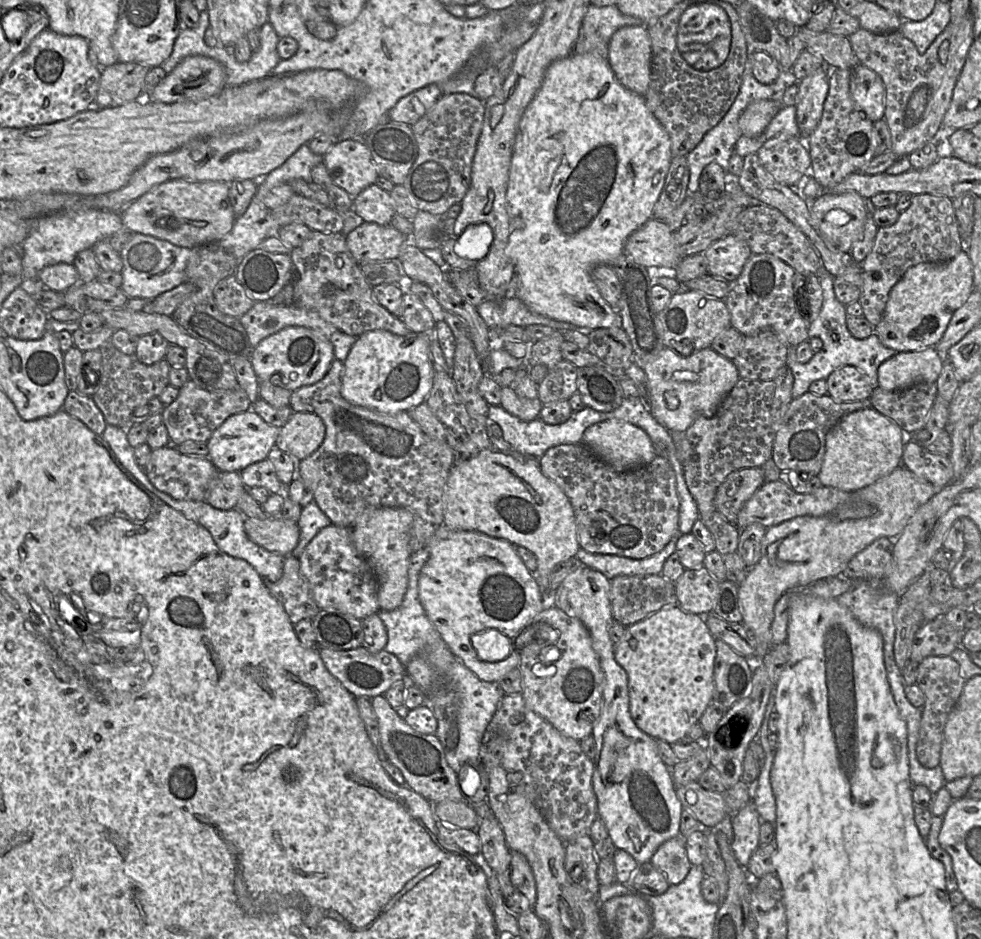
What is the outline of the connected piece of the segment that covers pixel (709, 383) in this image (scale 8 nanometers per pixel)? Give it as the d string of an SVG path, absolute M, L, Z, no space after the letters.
M664 347L652 362L640 365L649 385L649 412L669 431L685 432L699 417L713 417L740 379L735 364L711 348L683 356Z

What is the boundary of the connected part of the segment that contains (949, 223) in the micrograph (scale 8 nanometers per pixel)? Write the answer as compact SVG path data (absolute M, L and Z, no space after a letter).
M932 194L913 195L910 206L899 214L897 221L888 227L878 228L873 247L861 263L863 285L859 304L863 309L863 317L875 327L882 319L891 289L912 266L930 262L942 263L954 258L964 249L959 224L954 212L952 199Z

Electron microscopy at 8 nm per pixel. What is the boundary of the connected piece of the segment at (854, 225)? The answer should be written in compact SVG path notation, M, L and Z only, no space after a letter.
M856 192L823 193L810 203L810 216L812 226L826 241L850 252L864 229L865 199Z

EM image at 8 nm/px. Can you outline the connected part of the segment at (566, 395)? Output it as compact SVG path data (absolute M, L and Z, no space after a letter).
M561 360L538 385L538 398L545 404L568 400L577 392L578 369L568 360Z

